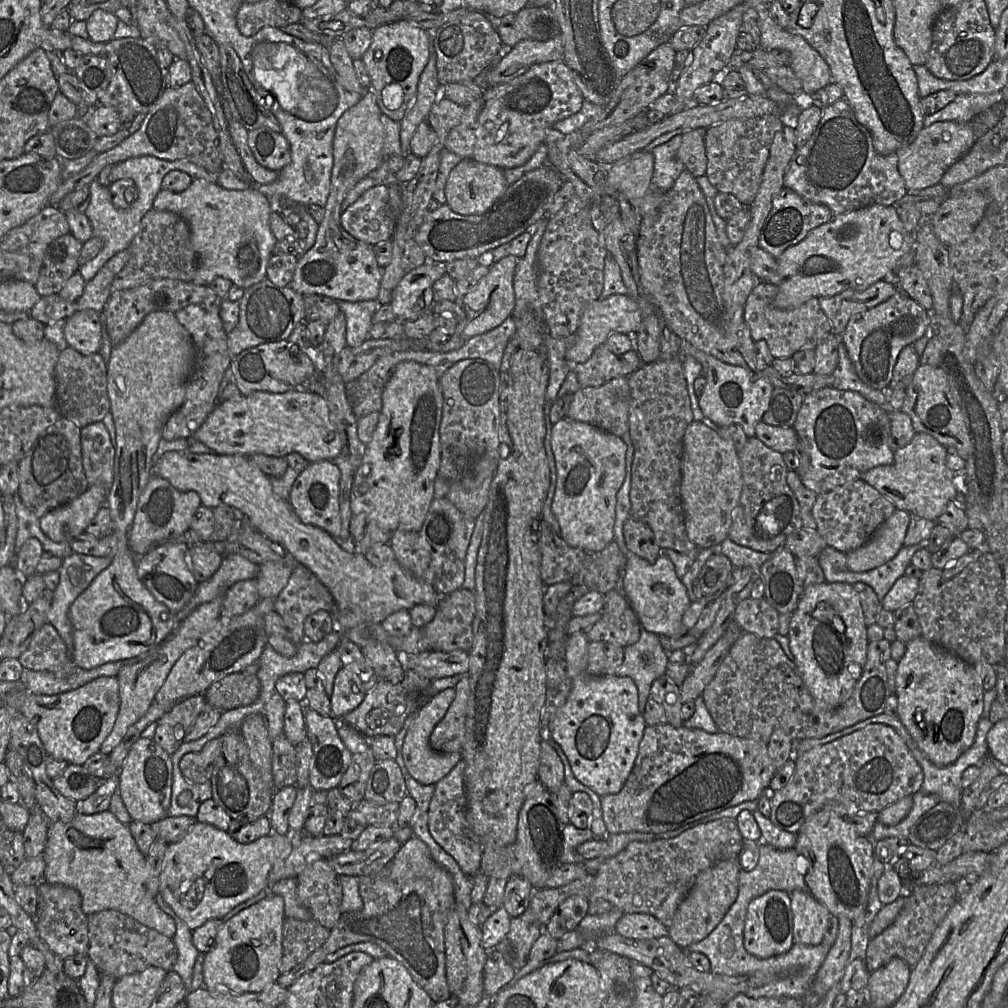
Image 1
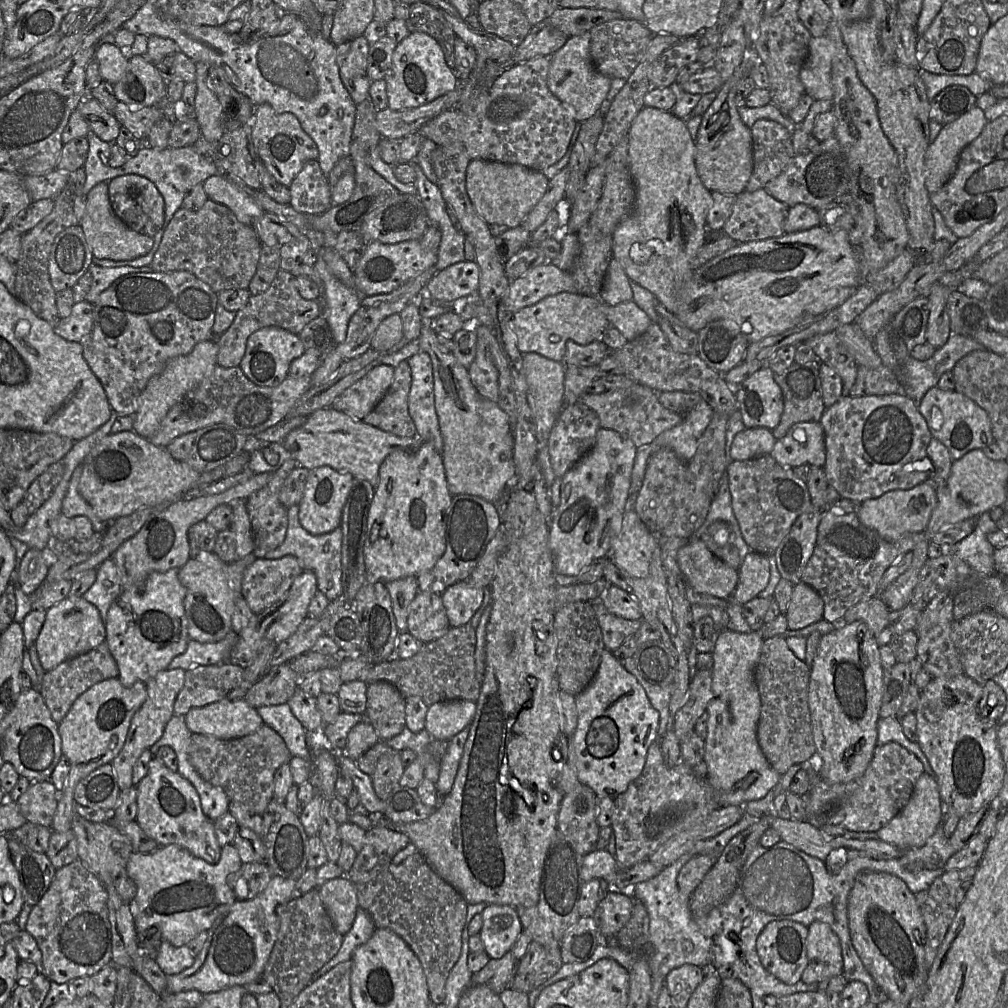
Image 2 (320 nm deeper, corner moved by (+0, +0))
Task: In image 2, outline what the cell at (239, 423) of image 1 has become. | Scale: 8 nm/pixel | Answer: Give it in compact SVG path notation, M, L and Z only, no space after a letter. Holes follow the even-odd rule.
M330 407L319 409L310 414L305 423L289 432L281 444L290 453L291 458L296 460L298 466L307 468L309 471L317 467L329 466L338 472L350 473L353 478L364 479L375 489L379 484L380 465L389 454L396 450L417 451L423 442L418 434L409 438L398 437L363 421L354 420L347 414Z

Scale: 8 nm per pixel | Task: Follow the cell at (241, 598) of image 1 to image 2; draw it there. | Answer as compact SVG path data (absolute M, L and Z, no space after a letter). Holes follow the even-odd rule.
M294 556L278 559L257 558L244 571L241 594L254 614L277 602L303 573Z

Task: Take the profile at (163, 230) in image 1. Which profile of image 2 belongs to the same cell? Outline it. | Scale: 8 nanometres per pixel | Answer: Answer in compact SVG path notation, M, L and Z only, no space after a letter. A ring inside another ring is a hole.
M208 199L197 211L181 207L175 212L149 266L156 272L188 271L217 294L228 289L248 289L261 247L253 226L241 223L228 207Z

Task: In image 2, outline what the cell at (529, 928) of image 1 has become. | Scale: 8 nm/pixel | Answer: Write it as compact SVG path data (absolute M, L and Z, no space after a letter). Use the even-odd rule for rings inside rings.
M508 951L499 959L490 959L479 972L473 973L472 984L485 985L500 995L505 989L512 987L519 960L512 951Z

